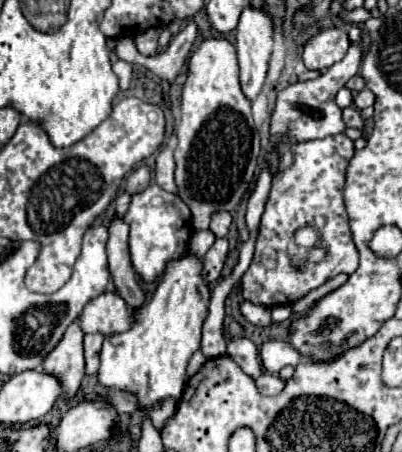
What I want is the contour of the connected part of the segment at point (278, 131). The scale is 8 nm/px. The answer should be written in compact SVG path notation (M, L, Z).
M361 42L351 44L345 58L337 64L333 64L327 72L323 72L315 80L307 82L295 82L279 92L277 106L273 110L271 118L271 140L275 146L295 142L295 140L315 140L315 138L327 138L345 132L345 122L341 120L341 108L335 104L335 94L345 86L345 82L359 72L359 64L363 58L363 46Z

